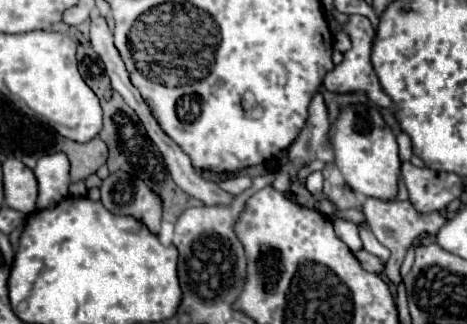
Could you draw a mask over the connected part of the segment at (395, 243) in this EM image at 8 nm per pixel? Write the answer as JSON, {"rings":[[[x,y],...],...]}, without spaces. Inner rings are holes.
{"rings":[[[367,198],[363,202],[363,214],[365,218],[369,218],[369,228],[371,232],[375,234],[375,238],[387,246],[391,250],[391,258],[385,266],[385,274],[387,278],[393,282],[393,284],[401,284],[401,274],[399,274],[399,268],[401,268],[401,262],[403,262],[403,256],[407,252],[407,248],[411,246],[411,240],[415,236],[419,236],[421,232],[429,232],[429,234],[435,234],[443,224],[445,224],[445,218],[439,214],[439,212],[431,212],[431,214],[419,214],[411,202],[399,202],[399,200],[389,200],[389,202],[383,202],[383,200],[377,200],[377,198]]]}

